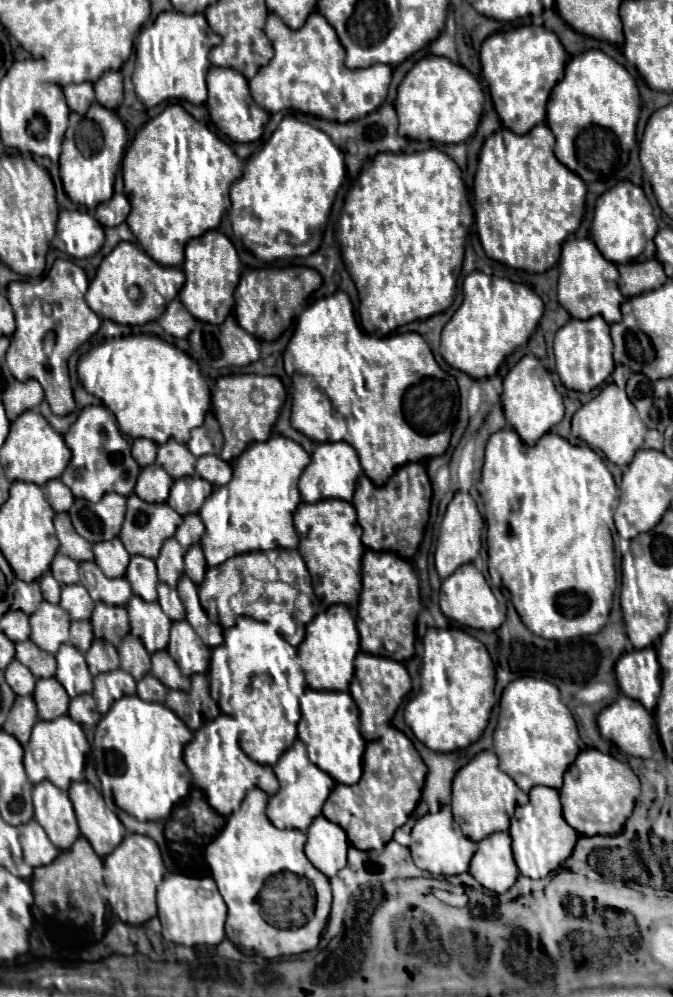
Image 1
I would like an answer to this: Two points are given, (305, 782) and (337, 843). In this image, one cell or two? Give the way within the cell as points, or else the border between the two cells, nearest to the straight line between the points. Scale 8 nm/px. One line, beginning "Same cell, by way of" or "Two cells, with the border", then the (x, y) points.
Two cells, with the border (306, 832), (309, 829), (309, 826), (313, 823), (313, 820), (317, 819), (317, 816), (322, 815)

